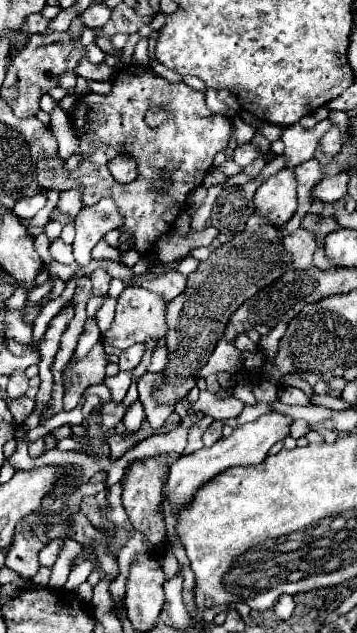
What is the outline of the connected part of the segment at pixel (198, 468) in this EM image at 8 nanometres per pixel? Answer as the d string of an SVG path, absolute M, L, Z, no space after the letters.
M271 411L267 415L261 415L257 421L253 423L247 423L247 425L239 425L229 437L223 437L219 439L213 447L209 449L199 449L197 453L193 455L181 455L173 465L171 465L171 471L169 471L169 489L167 489L167 495L165 499L169 501L169 507L171 507L171 513L177 515L179 511L183 511L185 507L189 507L189 501L195 499L197 491L201 489L201 485L209 483L215 475L223 473L225 469L229 467L235 467L235 465L253 465L253 463L261 463L269 449L287 437L289 433L289 423L293 419L287 417L287 415L281 415L277 411Z

